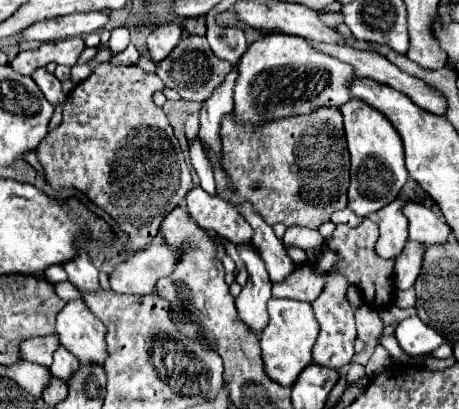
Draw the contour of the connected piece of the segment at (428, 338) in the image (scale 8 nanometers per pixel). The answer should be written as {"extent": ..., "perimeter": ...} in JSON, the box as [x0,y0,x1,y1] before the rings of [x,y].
{"extent":[395,315,443,355],"perimeter":[[[417,315],[405,319],[397,325],[395,337],[399,341],[399,347],[407,355],[427,355],[443,343],[443,337],[437,331],[429,329]]]}

